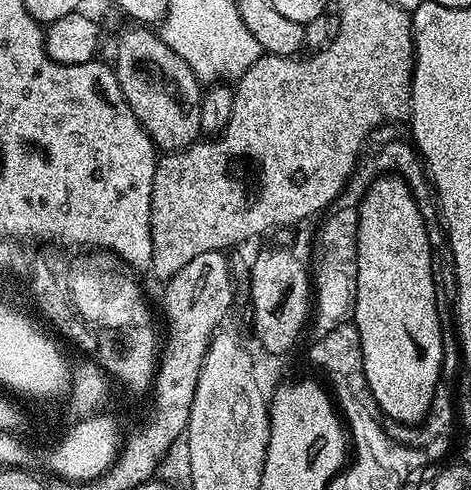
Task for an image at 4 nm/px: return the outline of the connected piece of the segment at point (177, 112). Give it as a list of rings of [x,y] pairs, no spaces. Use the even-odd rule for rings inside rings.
[[[147,25],[127,26],[131,27],[125,28],[119,35],[119,44],[115,47],[115,63],[113,62],[113,70],[121,85],[121,93],[129,105],[129,109],[133,109],[137,121],[141,121],[145,133],[149,133],[149,137],[160,152],[184,151],[201,135],[201,109],[199,106],[203,100],[203,91],[200,81],[193,73],[193,69],[189,69],[189,65],[185,61],[181,61],[181,57],[177,57],[177,53],[173,53],[173,49],[169,49],[169,45],[165,45],[162,34],[155,32],[154,35],[151,32],[154,30]]]

